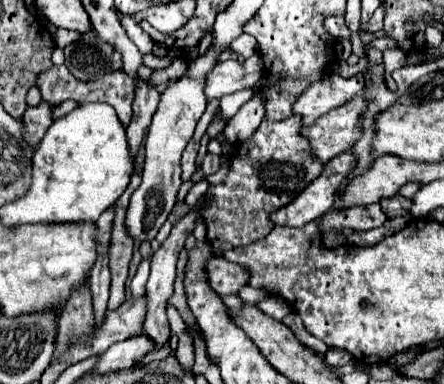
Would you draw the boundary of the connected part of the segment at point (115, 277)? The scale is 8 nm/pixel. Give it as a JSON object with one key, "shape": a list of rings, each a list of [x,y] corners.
{"shape":[[[135,171],[130,183],[121,197],[112,205],[114,225],[112,225],[112,243],[110,243],[110,301],[108,309],[118,309],[124,303],[124,283],[128,277],[128,263],[132,259],[132,237],[126,229],[126,211],[133,192],[141,183],[141,174]]]}

